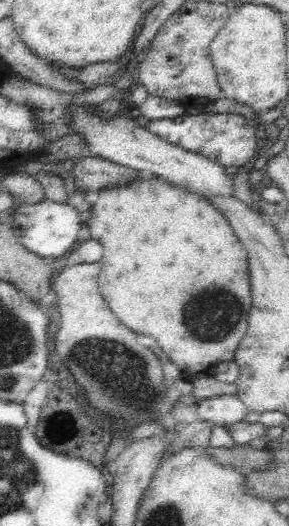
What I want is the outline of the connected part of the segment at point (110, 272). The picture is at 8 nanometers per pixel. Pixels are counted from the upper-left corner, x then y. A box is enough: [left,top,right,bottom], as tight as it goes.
[87,174,251,379]

